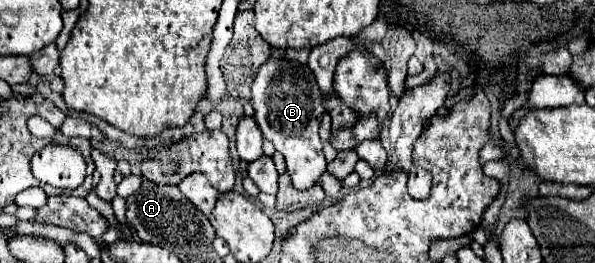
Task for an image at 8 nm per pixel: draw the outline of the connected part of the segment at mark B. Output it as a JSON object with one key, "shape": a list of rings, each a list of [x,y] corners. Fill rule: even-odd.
{"shape":[[[268,58],[252,82],[252,106],[264,138],[284,156],[294,188],[308,190],[326,172],[326,158],[318,134],[324,106],[314,72],[296,60]]]}

